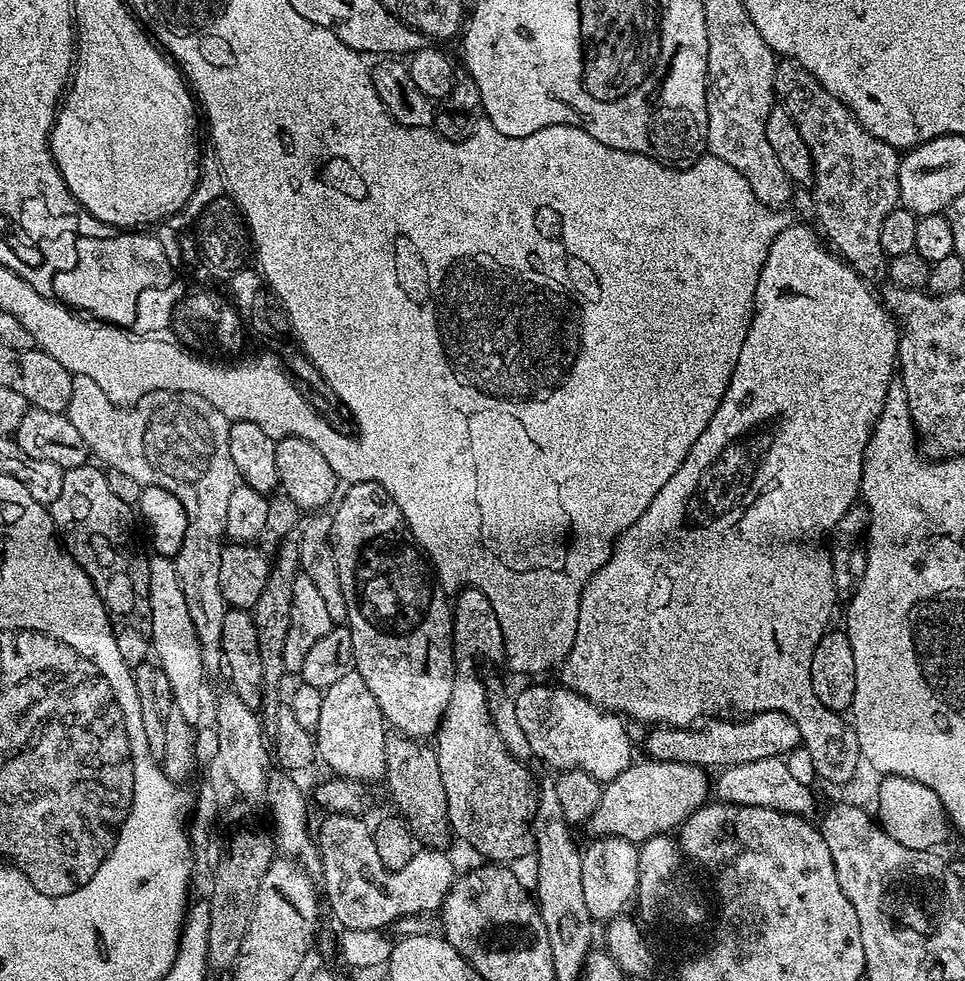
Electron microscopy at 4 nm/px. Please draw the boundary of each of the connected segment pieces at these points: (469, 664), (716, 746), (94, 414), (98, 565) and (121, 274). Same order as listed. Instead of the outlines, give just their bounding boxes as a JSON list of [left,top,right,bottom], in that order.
[[434,587,537,862],[644,712,802,770],[66,376,238,670],[50,462,152,666],[52,230,173,330]]

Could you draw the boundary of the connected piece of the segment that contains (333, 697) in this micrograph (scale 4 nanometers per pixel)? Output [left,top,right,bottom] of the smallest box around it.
[314,670,386,780]

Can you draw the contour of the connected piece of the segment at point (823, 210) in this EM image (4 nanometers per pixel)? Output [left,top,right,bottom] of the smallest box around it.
[776,59,901,273]

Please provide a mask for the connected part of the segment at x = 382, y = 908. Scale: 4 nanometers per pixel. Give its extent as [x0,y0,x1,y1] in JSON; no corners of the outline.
[318,812,458,932]

